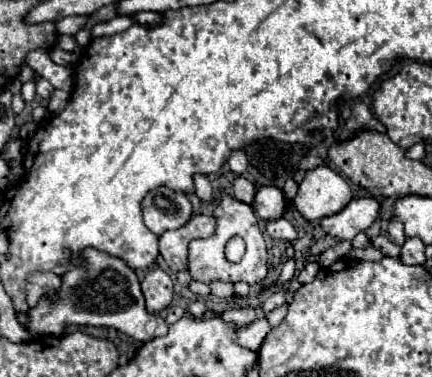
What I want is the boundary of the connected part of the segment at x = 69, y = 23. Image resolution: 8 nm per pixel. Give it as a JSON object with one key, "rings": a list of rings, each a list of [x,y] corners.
{"rings":[[[69,16],[65,20],[57,20],[55,22],[55,32],[57,34],[77,34],[83,28],[85,22],[87,22],[85,16]]]}

